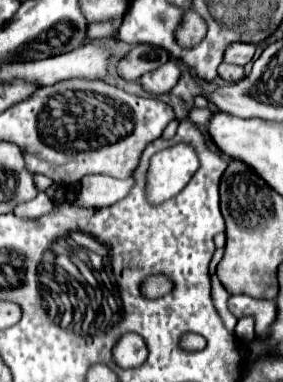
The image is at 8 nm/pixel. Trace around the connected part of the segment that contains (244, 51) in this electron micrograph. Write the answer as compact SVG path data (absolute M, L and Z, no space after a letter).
M233 43L225 51L225 61L235 63L235 65L247 65L255 55L255 45L253 43Z

